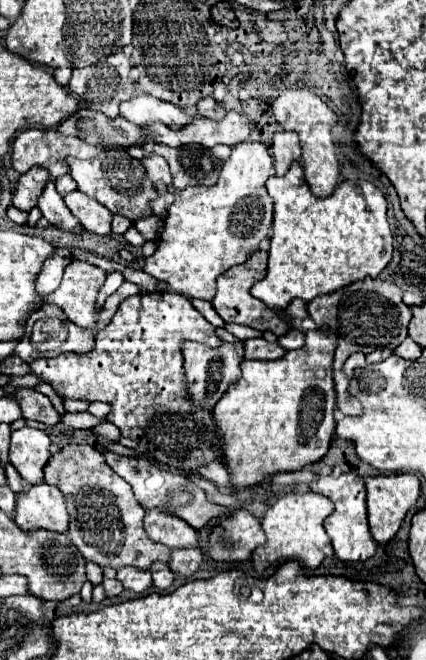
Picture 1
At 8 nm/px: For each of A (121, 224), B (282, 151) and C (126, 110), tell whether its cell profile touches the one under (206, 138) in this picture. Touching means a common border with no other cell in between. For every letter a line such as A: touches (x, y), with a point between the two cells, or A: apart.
A: apart
B: apart
C: touches (167, 125)

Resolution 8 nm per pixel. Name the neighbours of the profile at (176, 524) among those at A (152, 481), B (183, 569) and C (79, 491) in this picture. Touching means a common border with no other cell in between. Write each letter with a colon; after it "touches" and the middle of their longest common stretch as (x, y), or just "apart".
A: touches (173, 515)
B: touches (184, 547)
C: touches (148, 536)

